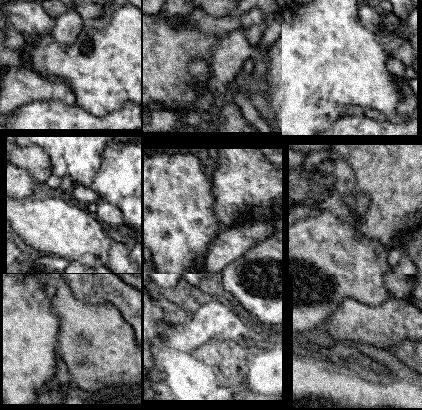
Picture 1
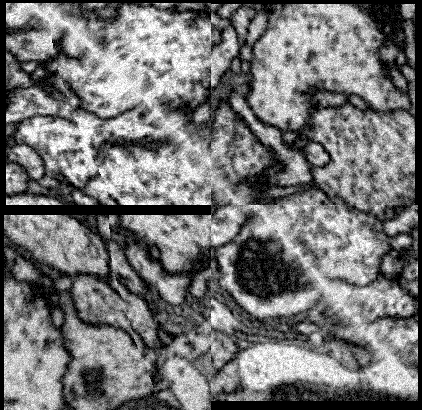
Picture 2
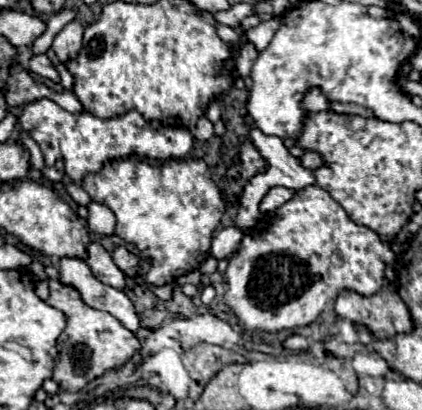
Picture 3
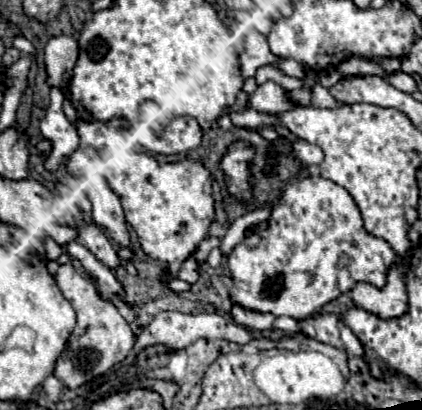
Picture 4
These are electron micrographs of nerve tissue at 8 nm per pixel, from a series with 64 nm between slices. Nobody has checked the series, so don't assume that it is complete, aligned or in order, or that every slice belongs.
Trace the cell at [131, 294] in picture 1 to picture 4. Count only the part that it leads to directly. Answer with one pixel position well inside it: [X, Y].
[110, 289]

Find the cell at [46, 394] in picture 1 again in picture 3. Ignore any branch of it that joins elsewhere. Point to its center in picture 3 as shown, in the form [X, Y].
[37, 408]

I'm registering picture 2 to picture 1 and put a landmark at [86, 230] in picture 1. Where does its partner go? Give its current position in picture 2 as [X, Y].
[88, 246]

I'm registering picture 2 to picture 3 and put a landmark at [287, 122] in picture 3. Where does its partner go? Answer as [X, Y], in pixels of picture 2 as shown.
[281, 111]

